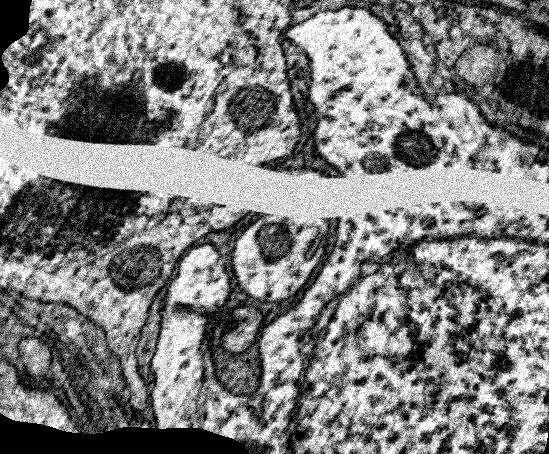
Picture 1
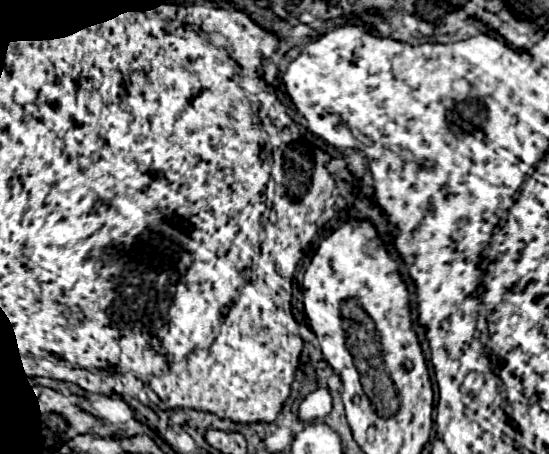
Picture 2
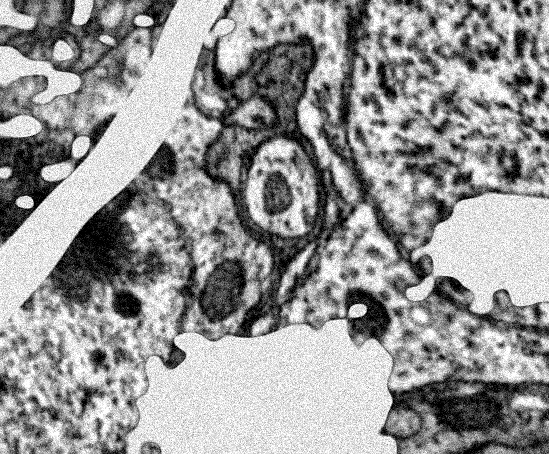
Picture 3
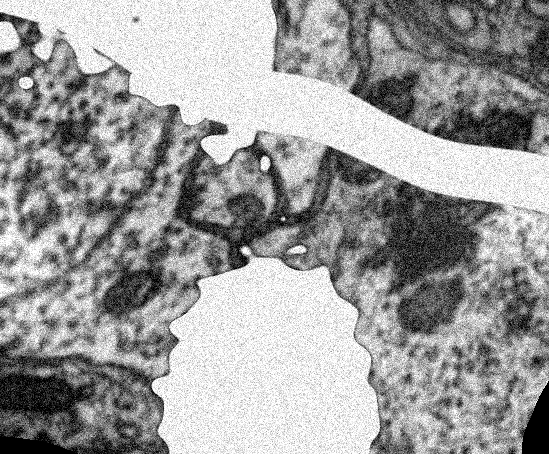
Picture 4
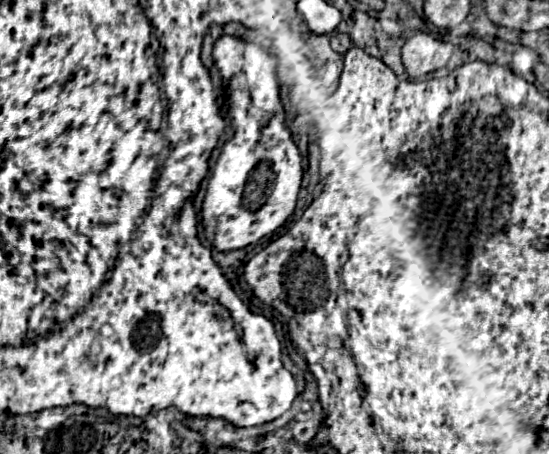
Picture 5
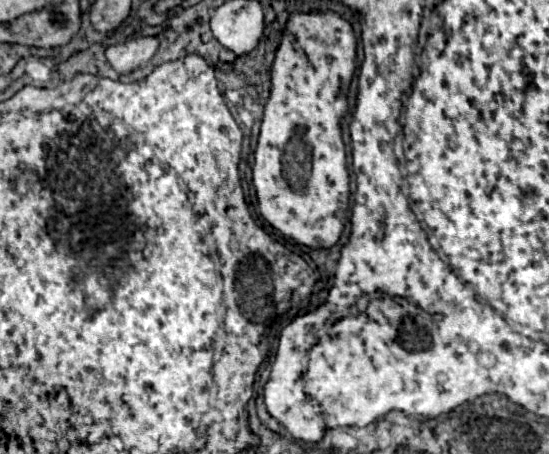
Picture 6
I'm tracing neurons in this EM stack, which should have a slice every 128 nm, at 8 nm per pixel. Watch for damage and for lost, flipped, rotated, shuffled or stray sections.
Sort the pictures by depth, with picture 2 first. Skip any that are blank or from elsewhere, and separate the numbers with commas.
2, 6, 5, 3, 1, 4

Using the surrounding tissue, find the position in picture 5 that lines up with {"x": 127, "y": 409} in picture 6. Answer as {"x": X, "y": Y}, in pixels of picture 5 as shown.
{"x": 432, "y": 415}

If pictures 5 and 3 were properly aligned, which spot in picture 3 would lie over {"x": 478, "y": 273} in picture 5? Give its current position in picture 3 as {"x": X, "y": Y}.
{"x": 53, "y": 284}

